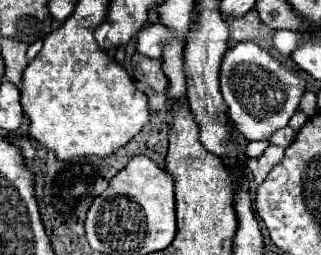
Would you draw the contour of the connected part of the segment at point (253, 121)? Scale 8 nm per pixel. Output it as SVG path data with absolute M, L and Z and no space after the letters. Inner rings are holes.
M237 43L233 49L227 49L221 63L221 93L227 103L227 115L237 131L247 141L261 141L289 123L305 93L305 81L297 71L287 69L259 45Z

